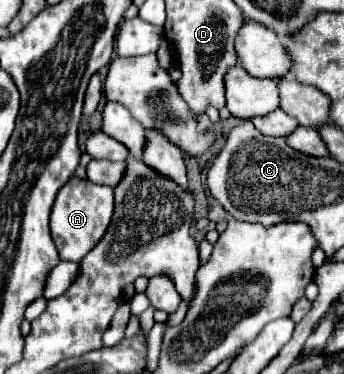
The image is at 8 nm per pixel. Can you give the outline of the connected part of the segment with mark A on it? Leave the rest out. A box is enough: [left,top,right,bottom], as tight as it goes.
[51,177,113,263]

